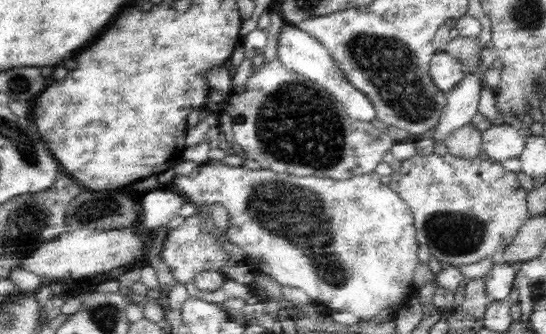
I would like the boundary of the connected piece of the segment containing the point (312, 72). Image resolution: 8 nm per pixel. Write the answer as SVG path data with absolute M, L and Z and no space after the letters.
M284 23L281 31L279 31L276 55L277 61L281 62L281 65L295 71L303 78L310 79L311 82L321 86L328 94L337 98L337 101L342 103L346 114L354 121L370 122L376 118L373 102L369 101L365 94L353 87L353 84L347 80L341 68L333 61L327 48L299 27L293 26L292 23Z

